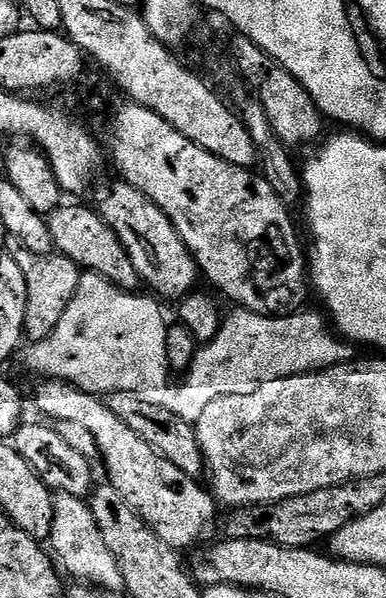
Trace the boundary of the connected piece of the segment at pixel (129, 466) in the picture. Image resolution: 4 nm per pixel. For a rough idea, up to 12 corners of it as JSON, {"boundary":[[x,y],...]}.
{"boundary":[[44,383],[36,406],[90,431],[126,504],[178,552],[216,526],[211,489],[103,397]]}

